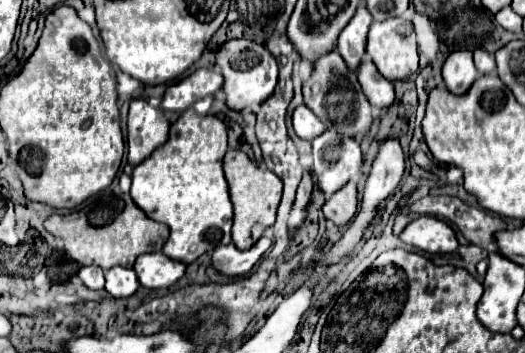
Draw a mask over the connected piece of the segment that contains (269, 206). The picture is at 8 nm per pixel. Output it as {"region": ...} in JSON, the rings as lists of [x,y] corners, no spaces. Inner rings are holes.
{"region":[[[230,149],[224,157],[224,173],[230,187],[230,199],[234,205],[232,241],[238,249],[250,249],[276,219],[276,209],[282,197],[282,181],[268,169],[256,167],[244,151]]]}

